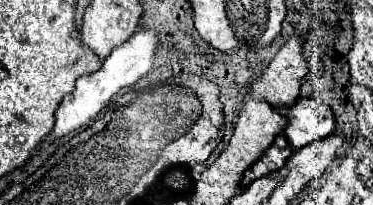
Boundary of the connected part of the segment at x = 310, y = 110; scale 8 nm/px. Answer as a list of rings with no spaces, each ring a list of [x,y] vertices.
[[[298,98],[294,106],[282,108],[280,114],[288,118],[284,136],[292,148],[322,140],[336,128],[332,110],[314,98]]]

